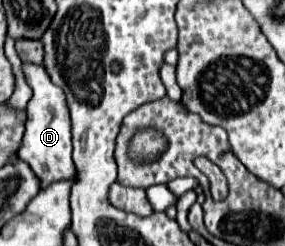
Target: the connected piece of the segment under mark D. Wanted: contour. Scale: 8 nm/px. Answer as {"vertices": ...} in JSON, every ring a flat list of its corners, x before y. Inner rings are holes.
{"vertices":[[25,63,23,73,33,89,33,99,27,105,27,131,23,137,23,147,19,149,19,157,41,179,41,187,47,187,53,181,71,179,75,175,75,165,71,161,71,119,63,91,51,83,43,67]]}

